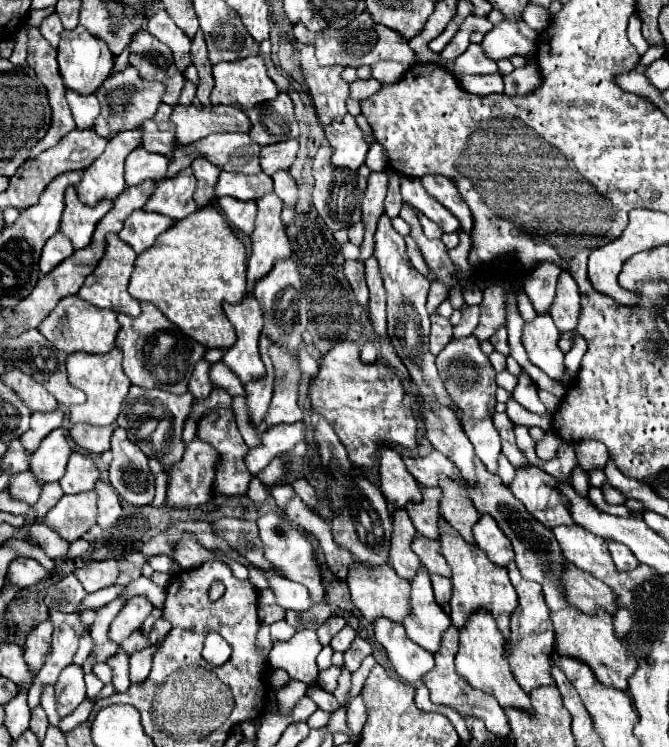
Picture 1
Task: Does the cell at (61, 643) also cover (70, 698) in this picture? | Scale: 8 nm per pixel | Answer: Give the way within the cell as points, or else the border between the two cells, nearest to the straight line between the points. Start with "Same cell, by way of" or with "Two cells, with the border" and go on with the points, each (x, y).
Two cells, with the border (55, 685), (55, 683), (58, 681), (59, 675), (62, 673), (62, 670), (66, 666), (69, 666), (71, 663), (73, 663)

